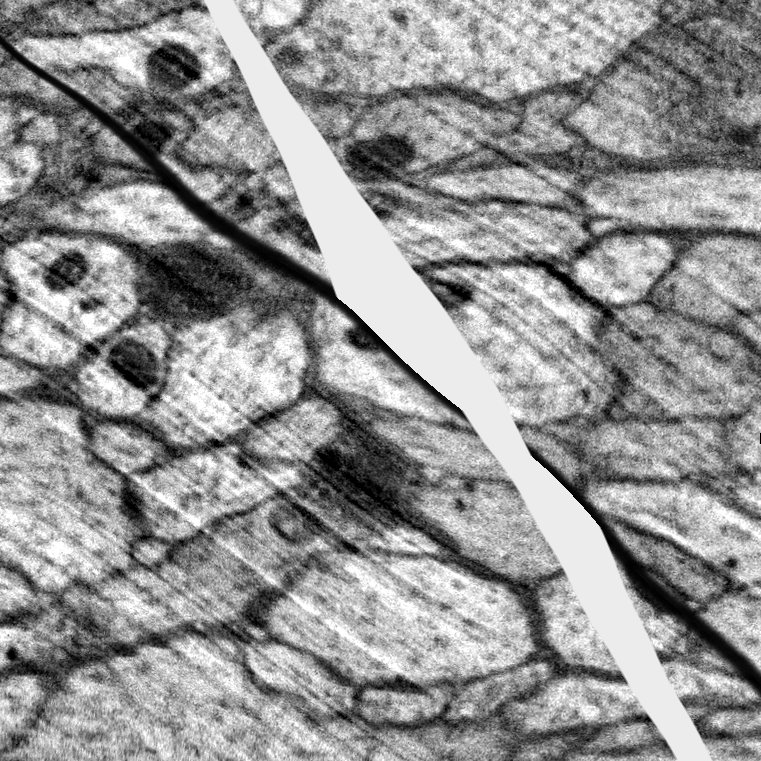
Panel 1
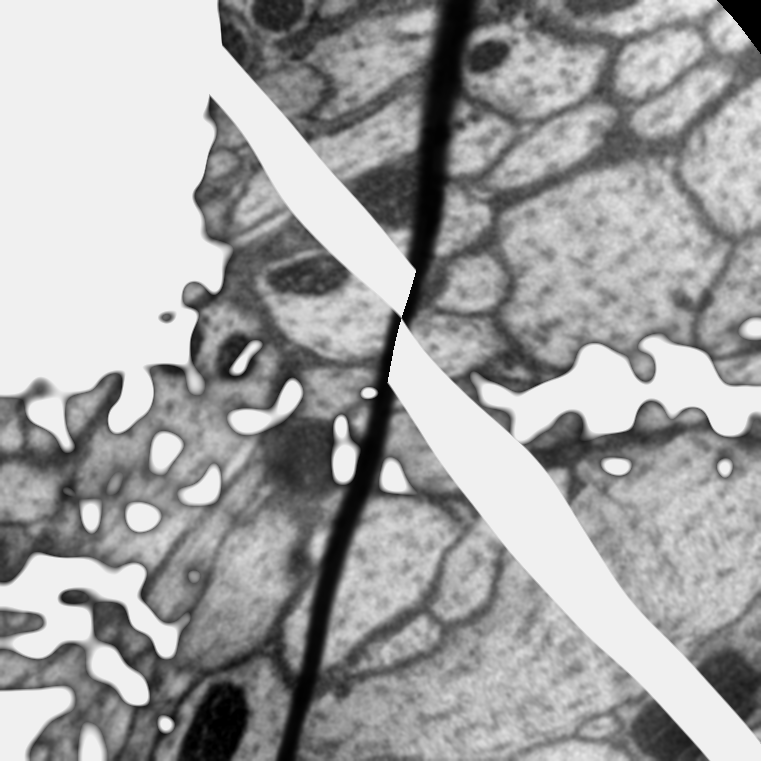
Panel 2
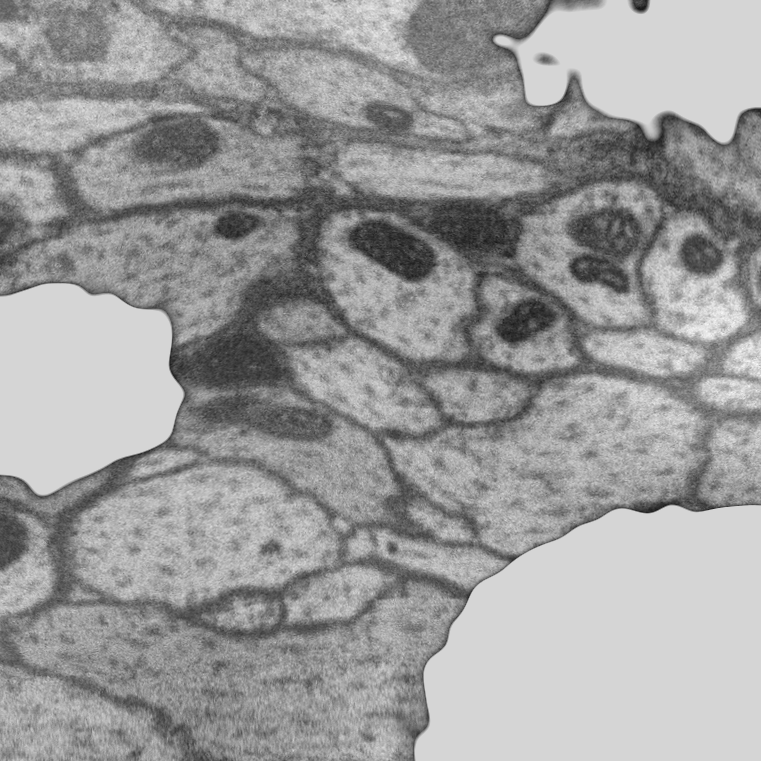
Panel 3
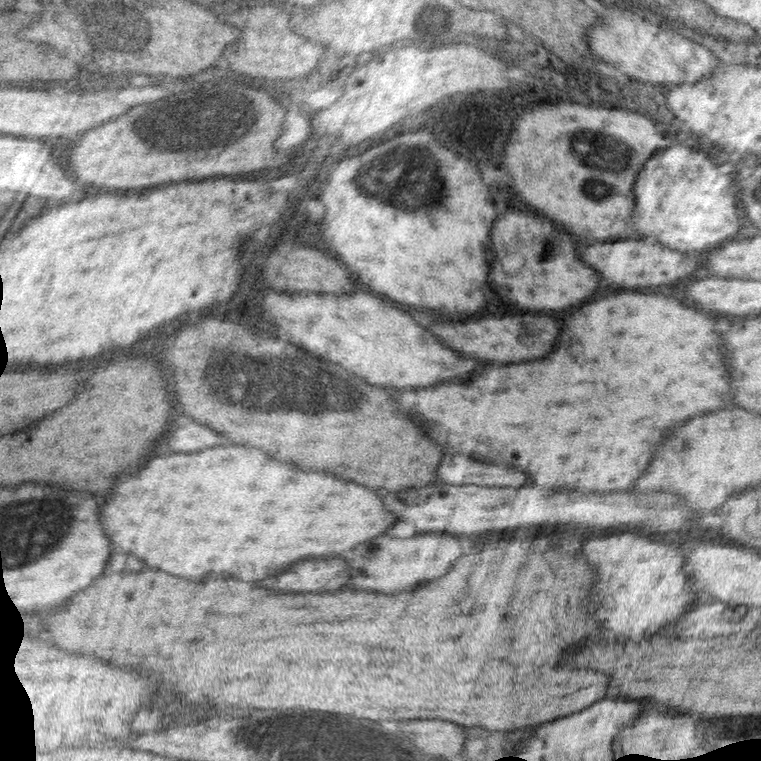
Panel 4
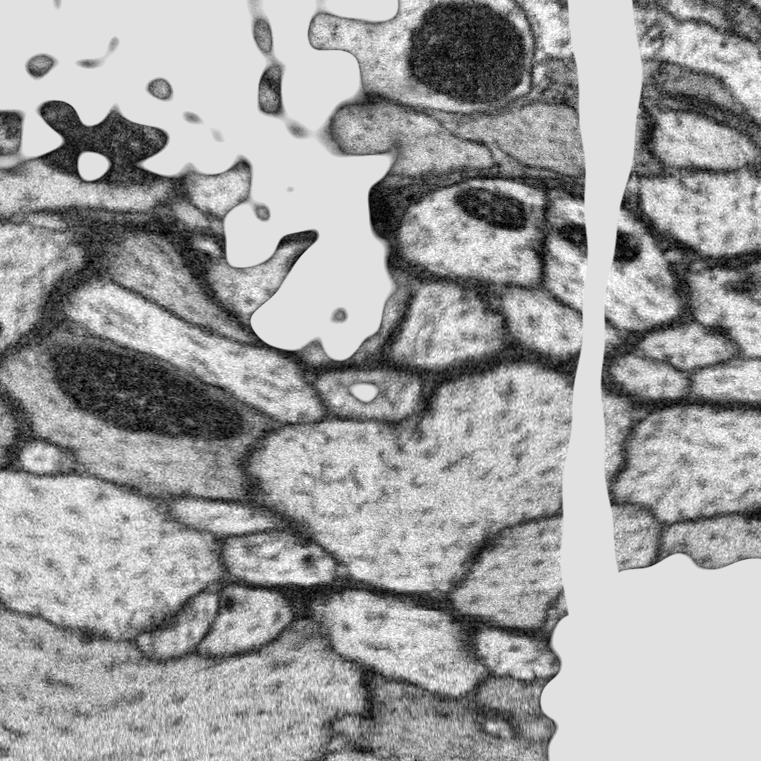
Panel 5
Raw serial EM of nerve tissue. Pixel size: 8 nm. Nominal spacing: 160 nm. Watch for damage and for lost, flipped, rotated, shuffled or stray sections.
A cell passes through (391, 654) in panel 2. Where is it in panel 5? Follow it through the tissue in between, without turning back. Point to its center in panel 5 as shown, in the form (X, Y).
(190, 628)

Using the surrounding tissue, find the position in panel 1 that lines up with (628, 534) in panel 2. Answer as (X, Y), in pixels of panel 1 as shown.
(247, 725)

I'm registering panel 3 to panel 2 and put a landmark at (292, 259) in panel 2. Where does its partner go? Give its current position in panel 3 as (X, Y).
(417, 230)

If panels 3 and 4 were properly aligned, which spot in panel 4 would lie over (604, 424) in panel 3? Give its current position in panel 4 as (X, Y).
(660, 339)

